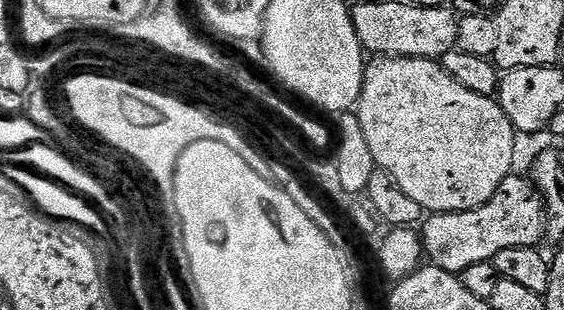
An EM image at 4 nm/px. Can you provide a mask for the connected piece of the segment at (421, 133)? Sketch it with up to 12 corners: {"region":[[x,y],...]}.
{"region":[[373,57],[354,113],[426,212],[513,173],[499,101],[439,61]]}

